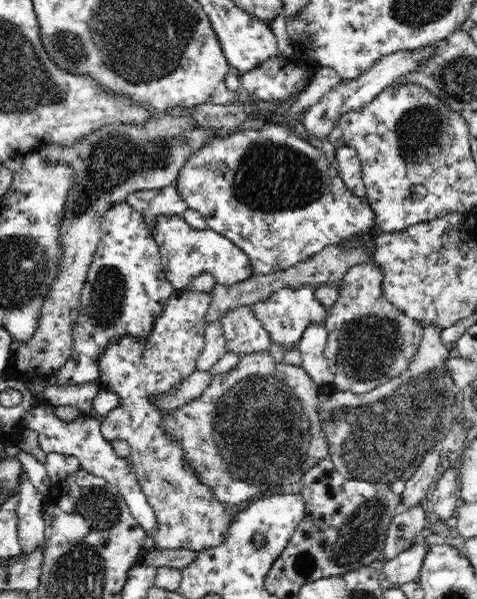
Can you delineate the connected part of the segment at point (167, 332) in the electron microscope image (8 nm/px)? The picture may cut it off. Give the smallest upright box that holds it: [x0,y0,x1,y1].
[99,287,234,551]

